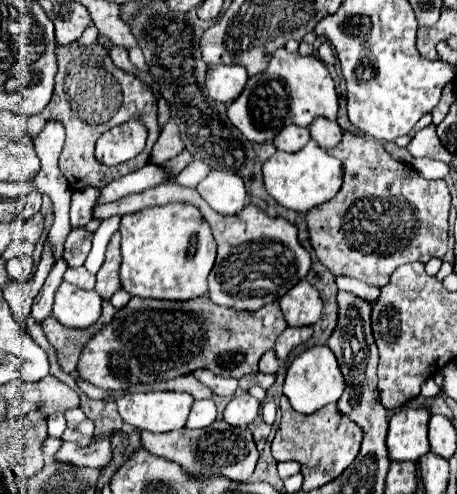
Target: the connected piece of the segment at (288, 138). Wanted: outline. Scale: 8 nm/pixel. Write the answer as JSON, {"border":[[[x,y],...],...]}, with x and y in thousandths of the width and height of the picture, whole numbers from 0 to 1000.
{"border":[[[632,255],[632,259],[619,259],[619,267],[611,267],[611,275],[602,275],[597,291],[606,296],[606,304],[646,308],[646,304],[659,304],[676,283],[681,283],[676,259]]]}

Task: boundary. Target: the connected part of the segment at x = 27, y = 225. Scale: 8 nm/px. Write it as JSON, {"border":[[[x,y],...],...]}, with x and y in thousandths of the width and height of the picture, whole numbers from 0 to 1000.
{"border":[[[81,429],[77,437],[68,437],[63,445],[50,449],[50,462],[46,462],[46,482],[55,490],[68,490],[68,494],[81,494],[85,478],[94,470],[94,433]]]}

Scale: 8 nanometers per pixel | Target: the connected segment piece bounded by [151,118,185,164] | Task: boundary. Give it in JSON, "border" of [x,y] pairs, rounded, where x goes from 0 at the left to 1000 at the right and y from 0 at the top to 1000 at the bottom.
{"border":[[[370,239],[348,283],[339,287],[335,296],[335,308],[330,308],[330,328],[339,332],[361,332],[370,320],[387,316],[396,304],[405,300],[400,283],[396,283],[396,271],[392,271],[392,259],[387,251]]]}

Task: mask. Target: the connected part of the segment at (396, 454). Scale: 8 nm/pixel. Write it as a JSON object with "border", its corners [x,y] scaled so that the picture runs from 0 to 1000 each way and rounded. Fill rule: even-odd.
{"border":[[[886,826],[851,846],[847,911],[856,935],[886,935],[886,931],[917,935],[917,927],[939,915],[939,891],[934,891],[939,842],[943,842],[939,830]]]}

